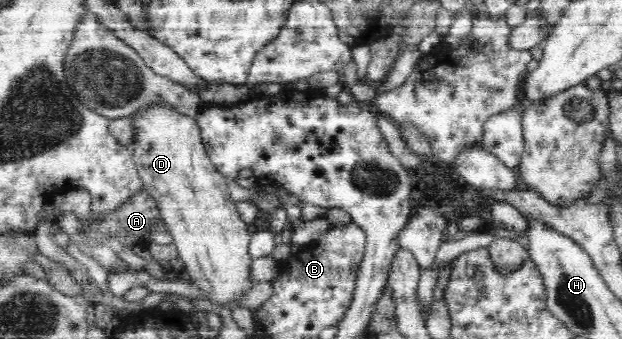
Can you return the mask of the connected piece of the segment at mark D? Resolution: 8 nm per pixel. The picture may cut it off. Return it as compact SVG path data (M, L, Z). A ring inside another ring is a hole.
M152 106L128 117L134 121L136 129L131 158L137 165L144 188L156 200L164 228L172 236L172 242L176 245L178 256L182 258L189 278L204 292L204 298L210 298L212 302L230 308L238 306L238 298L242 298L242 294L246 294L255 285L250 279L253 259L249 253L251 233L248 232L248 225L240 219L235 203L230 201L228 179L217 171L206 154L195 119L176 112L171 106Z

